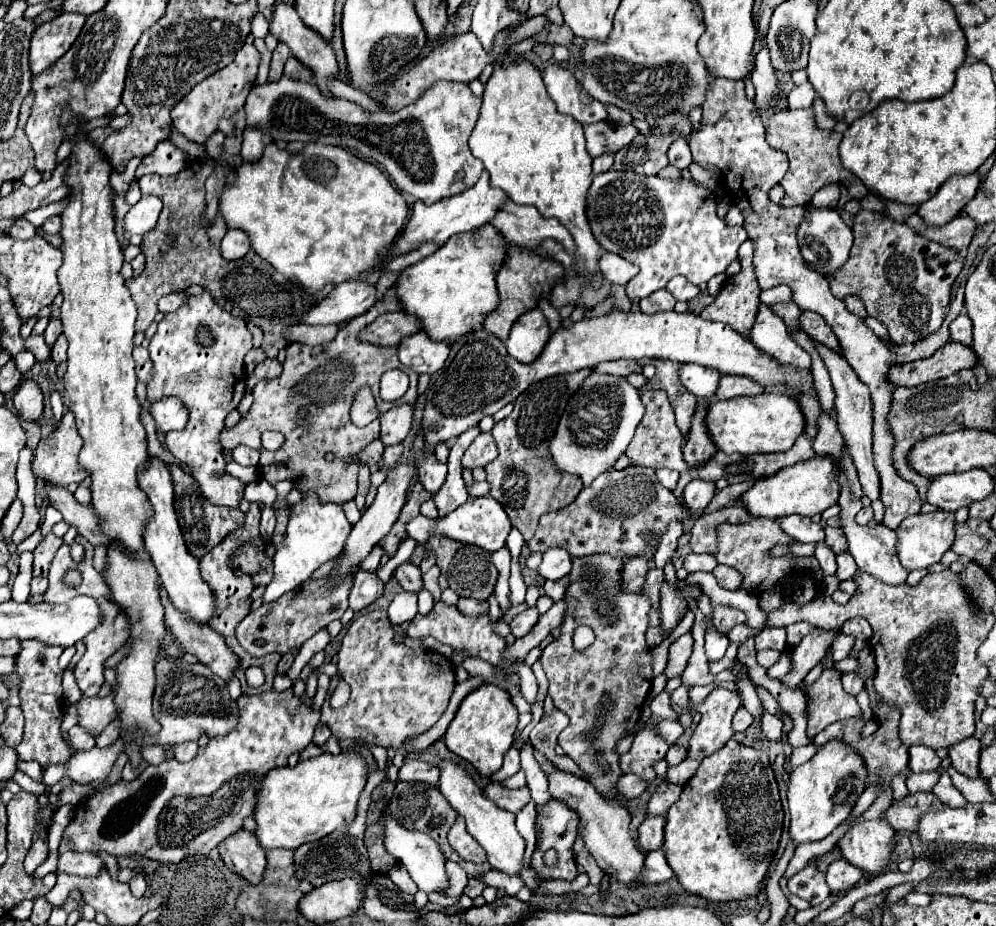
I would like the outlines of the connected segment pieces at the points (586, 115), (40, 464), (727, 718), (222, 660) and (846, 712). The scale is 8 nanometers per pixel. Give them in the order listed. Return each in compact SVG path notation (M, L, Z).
M551 60L547 64L543 70L543 82L561 114L573 116L579 124L595 124L607 120L607 106L591 100L591 96L587 96L587 92L575 84L571 72L567 72L567 68L561 68L557 62Z
M65 412L59 428L49 436L41 438L37 454L33 458L33 474L41 484L49 482L55 486L79 484L87 478L87 470L79 466L79 450L83 438L77 434L75 414Z
M717 688L713 690L701 704L693 704L689 702L689 708L691 712L699 712L701 714L701 722L697 724L693 736L691 736L691 742L689 742L689 752L687 752L687 758L677 764L677 766L671 766L671 770L667 772L667 780L675 780L675 784L685 784L699 768L701 760L711 756L713 752L717 752L719 748L723 748L723 744L733 736L733 728L731 728L731 720L733 720L733 714L741 708L741 696L731 692L731 690L725 690L725 688Z
M159 586L159 596L165 606L165 622L171 634L175 636L175 640L183 646L183 650L195 654L199 662L209 666L223 680L229 680L235 670L235 658L231 656L227 644L223 644L223 638L207 624L197 624L183 612L175 610L167 592L161 586Z
M827 668L821 678L809 688L807 692L809 706L807 706L807 736L815 738L823 728L833 722L861 716L861 708L855 696L847 694L841 686L841 672L835 668Z

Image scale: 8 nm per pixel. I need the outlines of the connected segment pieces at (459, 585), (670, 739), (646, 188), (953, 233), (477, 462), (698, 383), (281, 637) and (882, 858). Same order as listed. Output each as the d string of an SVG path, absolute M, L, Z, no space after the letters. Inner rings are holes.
M431 536L423 548L427 552L435 554L435 564L441 568L443 576L451 578L451 588L463 596L463 598L473 598L477 602L485 602L493 592L497 584L497 568L491 562L491 554L479 546L469 546L463 542L455 542L447 536Z
M663 720L659 722L659 734L667 740L669 746L673 746L675 740L683 734L683 726L679 720Z
M609 170L595 176L587 202L589 224L603 250L619 254L641 268L627 284L627 296L631 300L665 288L677 274L693 284L725 274L737 258L739 246L747 240L743 226L729 228L717 218L715 194L701 188L695 180L665 180L659 176Z
M911 214L905 222L911 228L915 228L919 234L923 234L925 238L935 240L935 242L939 242L943 246L951 246L955 250L963 250L963 252L967 250L973 234L977 230L975 220L971 220L971 218L959 218L959 216L955 220L951 220L951 224L943 226L943 228L927 228L917 214Z
M489 432L487 434L479 434L463 454L463 468L487 466L495 458L497 458L497 448L495 448L493 436Z
M683 364L679 374L681 374L683 386L691 394L695 394L695 396L699 396L703 400L713 400L715 398L719 378L721 378L717 368L701 366L701 364Z
M353 572L343 576L335 586L329 586L329 576L319 580L307 580L293 592L287 592L279 600L263 602L257 610L249 612L235 630L239 644L251 656L267 656L271 652L287 654L299 648L305 640L309 640L315 632L325 628L329 622L339 620L343 612L349 608L347 596L353 586Z
M885 820L855 822L837 842L839 852L853 866L877 874L891 856L891 838L895 830Z

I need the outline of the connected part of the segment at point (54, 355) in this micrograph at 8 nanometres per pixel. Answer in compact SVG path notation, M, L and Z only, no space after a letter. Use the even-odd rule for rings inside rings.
M61 334L55 342L55 346L51 348L51 360L59 366L63 362L67 362L67 338Z

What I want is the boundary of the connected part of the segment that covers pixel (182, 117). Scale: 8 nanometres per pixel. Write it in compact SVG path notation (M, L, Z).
M245 44L235 60L225 66L223 70L215 72L213 76L205 78L203 82L199 82L179 104L175 104L175 108L171 110L171 120L173 126L177 128L179 134L183 134L185 138L203 144L215 130L217 130L217 122L219 118L231 118L235 116L235 112L239 112L239 108L243 108L245 98L249 94L249 90L255 84L255 76L257 76L257 66L259 66L259 58L261 54L257 52L257 48L253 44Z

